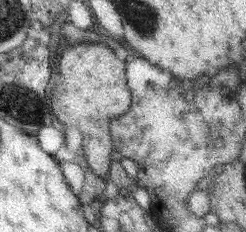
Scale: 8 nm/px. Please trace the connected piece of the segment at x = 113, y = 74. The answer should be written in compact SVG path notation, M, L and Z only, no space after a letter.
M79 42L71 45L59 55L59 81L52 87L50 95L51 109L58 121L80 129L85 135L81 140L83 157L90 171L101 179L108 176L112 161L112 137L105 132L105 127L112 119L121 117L131 105L124 63L102 43Z

